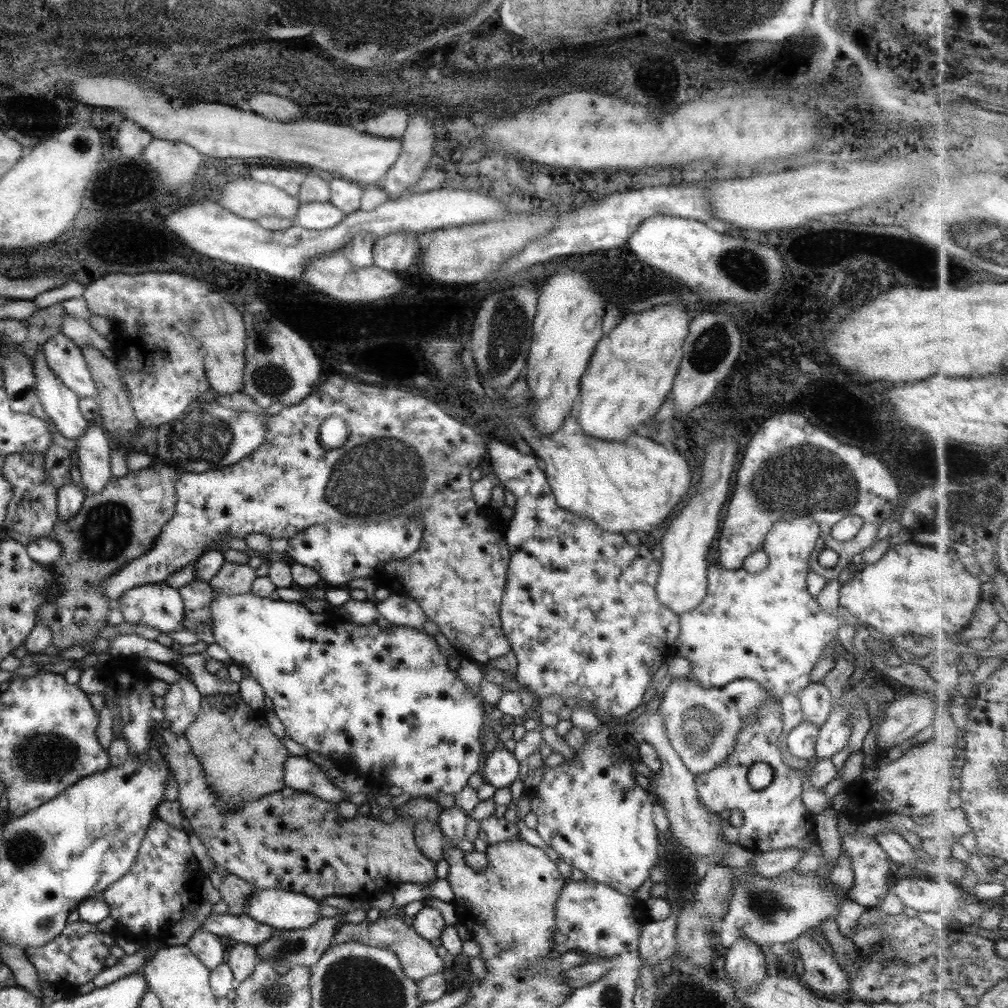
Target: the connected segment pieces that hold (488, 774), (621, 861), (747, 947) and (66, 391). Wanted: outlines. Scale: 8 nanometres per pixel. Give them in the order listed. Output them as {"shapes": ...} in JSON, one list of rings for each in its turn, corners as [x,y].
{"shapes":[[[[506,748],[494,749],[484,756],[480,773],[485,782],[497,789],[509,787],[518,778],[518,765],[519,760],[512,751]]],[[[608,727],[591,732],[586,745],[576,751],[572,760],[552,767],[544,764],[542,780],[529,792],[531,811],[537,816],[538,834],[556,850],[561,861],[582,871],[588,879],[611,886],[620,894],[637,897],[638,888],[650,878],[650,869],[657,864],[658,832],[652,819],[652,794],[636,783],[630,760],[612,753],[610,744],[616,744],[616,736]]],[[[740,937],[729,947],[724,970],[734,988],[748,991],[768,976],[766,967],[762,949],[754,941]]],[[[41,348],[38,349],[32,363],[36,374],[38,400],[42,402],[48,420],[56,426],[60,434],[77,442],[78,437],[86,435],[90,423],[82,416],[79,408],[80,397],[64,385],[61,378],[52,374]]]]}

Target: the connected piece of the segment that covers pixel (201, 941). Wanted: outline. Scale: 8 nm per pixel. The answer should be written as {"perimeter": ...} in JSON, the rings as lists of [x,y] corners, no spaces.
{"perimeter":[[[202,927],[195,930],[194,935],[185,945],[210,969],[210,972],[223,963],[224,945],[222,938],[208,930],[204,931]]]}

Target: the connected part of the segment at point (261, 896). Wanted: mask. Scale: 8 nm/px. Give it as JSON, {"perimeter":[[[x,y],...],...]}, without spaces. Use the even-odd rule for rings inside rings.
{"perimeter":[[[256,889],[248,899],[246,915],[284,931],[308,928],[322,919],[319,902],[282,889]]]}

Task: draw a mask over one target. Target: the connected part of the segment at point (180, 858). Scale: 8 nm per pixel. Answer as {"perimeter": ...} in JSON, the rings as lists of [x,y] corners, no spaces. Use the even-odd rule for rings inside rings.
{"perimeter":[[[152,819],[137,852],[135,864],[120,880],[116,880],[104,890],[104,900],[110,906],[110,916],[116,922],[116,927],[111,932],[116,936],[130,934],[140,944],[147,944],[152,940],[165,940],[174,924],[180,920],[187,920],[191,915],[194,916],[202,902],[198,887],[202,885],[203,877],[204,874],[192,853],[188,833],[183,828],[164,822],[163,819]]]}

